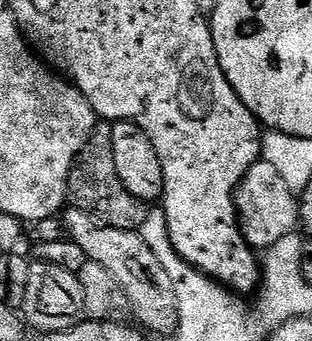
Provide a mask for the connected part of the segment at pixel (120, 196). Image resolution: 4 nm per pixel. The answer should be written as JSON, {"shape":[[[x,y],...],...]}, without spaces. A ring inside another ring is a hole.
{"shape":[[[97,124],[86,147],[82,147],[82,151],[74,159],[70,167],[67,204],[78,211],[86,211],[86,215],[90,215],[97,225],[118,227],[118,231],[143,230],[150,209],[145,202],[134,199],[134,195],[126,191],[122,179],[118,179],[111,124]]]}

